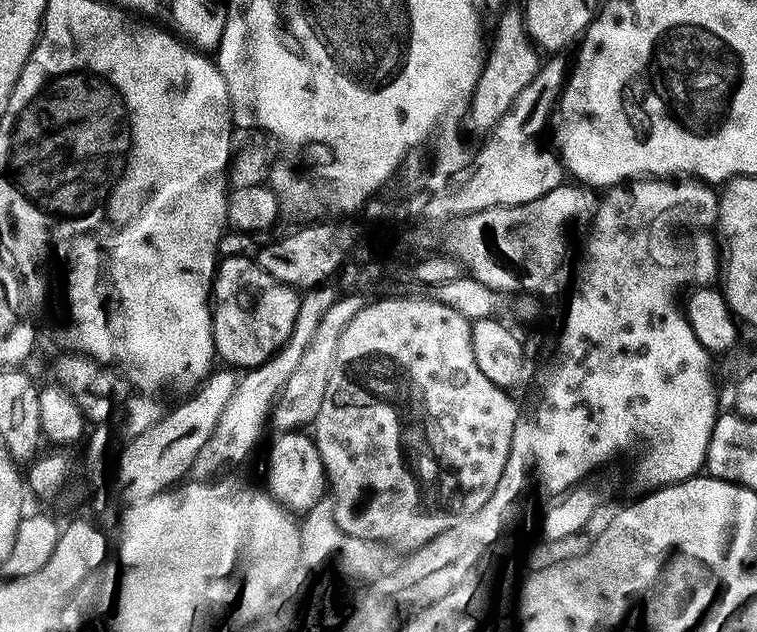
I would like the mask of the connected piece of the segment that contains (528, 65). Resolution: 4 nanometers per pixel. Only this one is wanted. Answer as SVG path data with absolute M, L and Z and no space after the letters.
M509 7L500 17L500 29L496 32L496 45L491 45L490 55L487 57L484 73L476 87L476 96L472 100L470 121L476 132L491 133L508 111L514 106L522 90L534 82L542 67L541 53L534 47L528 37L525 24L525 13L518 7Z

